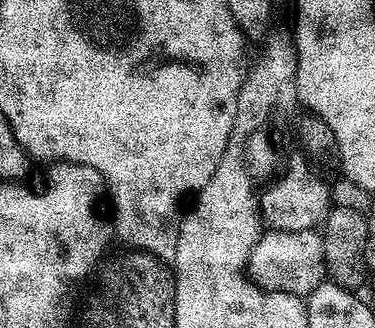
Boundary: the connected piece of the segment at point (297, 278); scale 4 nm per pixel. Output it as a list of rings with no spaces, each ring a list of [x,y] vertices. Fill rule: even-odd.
[[[264,230],[247,258],[246,274],[263,291],[280,291],[306,297],[325,281],[327,262],[323,260],[323,236],[313,231]]]

